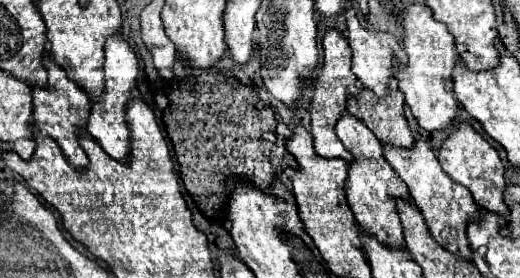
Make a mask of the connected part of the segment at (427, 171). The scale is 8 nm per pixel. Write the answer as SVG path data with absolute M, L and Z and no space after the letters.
M417 136L415 148L411 148L409 152L401 148L385 148L385 160L389 160L397 176L409 186L409 194L415 206L419 208L419 212L423 214L423 220L433 240L451 254L459 254L461 260L471 260L467 226L471 222L479 222L479 208L471 198L469 190L461 188L461 184L453 184L453 180L447 180L445 172L441 172L435 152L421 136Z

